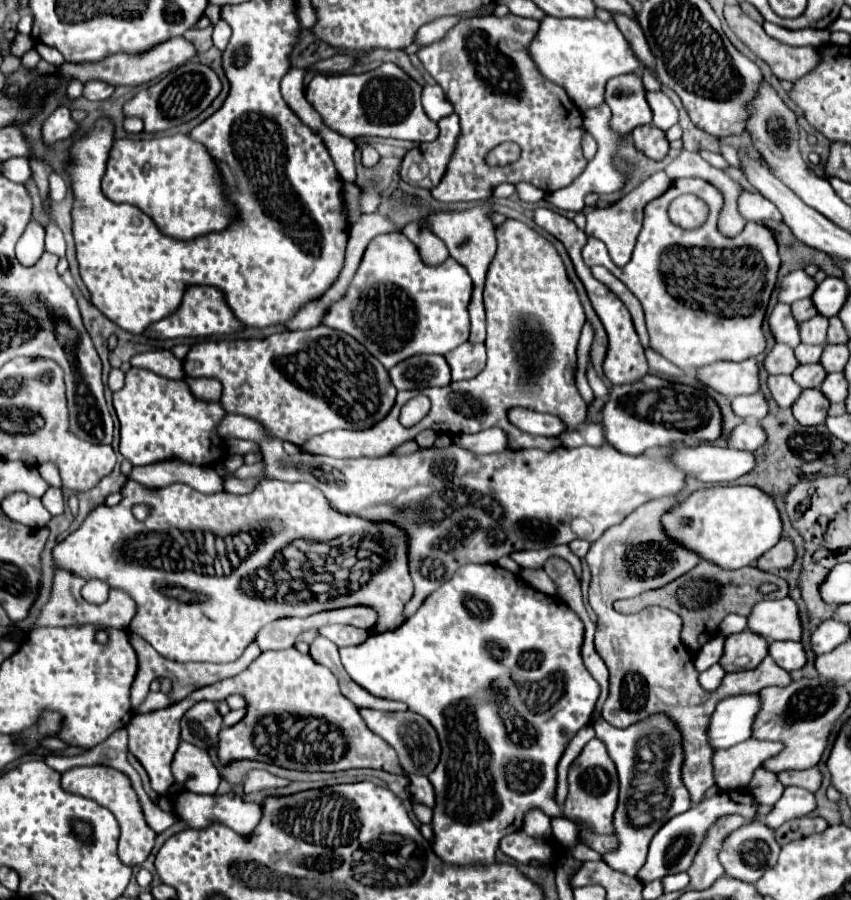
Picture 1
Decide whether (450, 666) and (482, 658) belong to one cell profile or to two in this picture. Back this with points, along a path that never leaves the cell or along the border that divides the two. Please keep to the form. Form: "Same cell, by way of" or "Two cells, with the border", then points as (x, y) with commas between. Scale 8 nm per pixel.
Same cell, by way of (466, 664)

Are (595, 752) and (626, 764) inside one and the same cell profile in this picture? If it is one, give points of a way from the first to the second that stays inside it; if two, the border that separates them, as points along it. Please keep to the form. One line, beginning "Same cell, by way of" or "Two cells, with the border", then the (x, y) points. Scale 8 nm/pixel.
Two cells, with the border (596, 736), (606, 745), (611, 759), (615, 762), (620, 781), (618, 807), (613, 821), (615, 826), (614, 835)

